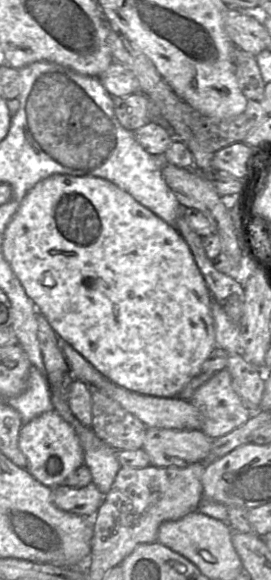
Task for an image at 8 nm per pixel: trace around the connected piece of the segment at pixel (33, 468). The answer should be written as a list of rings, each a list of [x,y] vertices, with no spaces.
[[[55,410],[45,412],[24,424],[19,432],[18,446],[27,459],[26,469],[41,484],[54,488],[84,464],[84,451],[73,427]]]

